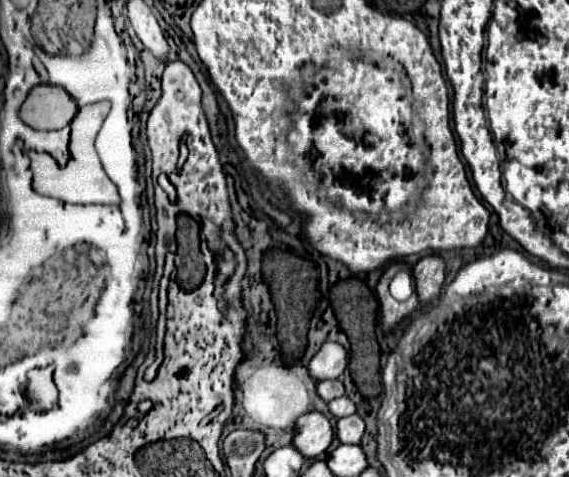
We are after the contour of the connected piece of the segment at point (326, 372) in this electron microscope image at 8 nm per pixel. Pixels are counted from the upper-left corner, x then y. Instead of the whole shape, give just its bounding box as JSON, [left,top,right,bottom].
[308,341,348,379]

